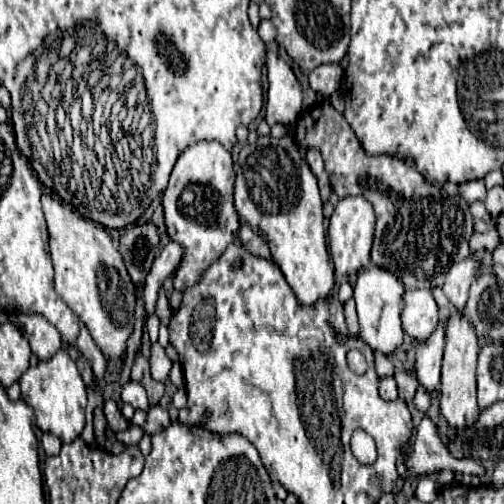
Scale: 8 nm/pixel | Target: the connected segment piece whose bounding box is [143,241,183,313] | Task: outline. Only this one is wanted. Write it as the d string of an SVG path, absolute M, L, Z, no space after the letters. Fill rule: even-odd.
M167 243L159 255L155 257L155 263L151 265L151 271L147 271L147 279L145 279L145 311L153 313L155 311L155 301L157 301L157 291L161 287L161 283L177 269L179 261L183 255L183 247L179 243Z

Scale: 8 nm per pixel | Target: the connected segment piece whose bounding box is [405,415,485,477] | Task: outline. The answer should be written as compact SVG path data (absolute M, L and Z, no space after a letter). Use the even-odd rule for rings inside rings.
M425 415L421 425L417 427L415 443L407 457L407 467L413 477L433 475L435 471L451 469L453 473L467 475L485 475L485 467L473 459L455 459L437 433L437 425Z

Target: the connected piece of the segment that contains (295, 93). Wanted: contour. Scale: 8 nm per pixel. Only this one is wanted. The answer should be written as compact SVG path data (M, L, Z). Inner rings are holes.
M267 53L267 105L265 105L265 121L269 125L275 123L295 123L301 107L303 93L299 81L291 67L279 59L277 53Z

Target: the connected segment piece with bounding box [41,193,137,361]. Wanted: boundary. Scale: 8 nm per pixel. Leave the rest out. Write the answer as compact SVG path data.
M45 193L41 201L49 227L57 295L79 315L87 331L95 335L99 349L107 357L123 361L127 353L127 339L133 333L131 325L135 321L137 301L137 289L131 283L123 257L119 255L103 225L81 217L57 195Z

